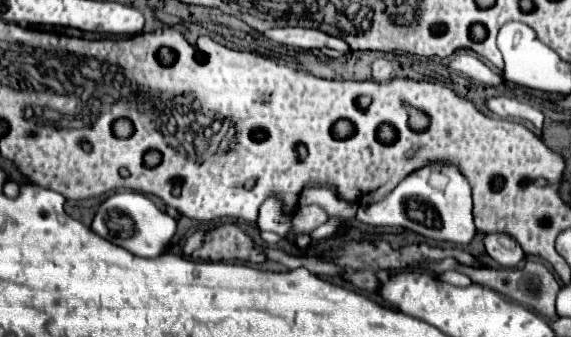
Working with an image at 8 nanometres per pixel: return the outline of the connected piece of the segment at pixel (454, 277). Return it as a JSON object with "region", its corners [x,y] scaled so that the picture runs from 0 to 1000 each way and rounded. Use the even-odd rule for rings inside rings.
{"region":[[[772,807],[772,813],[765,819],[765,831],[783,837],[783,843],[790,843],[790,849],[821,849],[821,843],[825,843],[821,819],[807,813],[807,807]]]}

